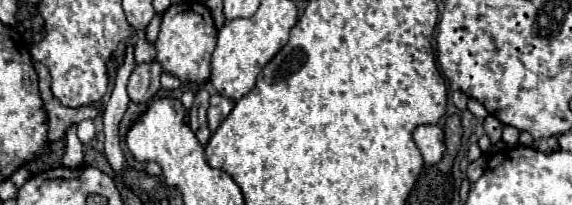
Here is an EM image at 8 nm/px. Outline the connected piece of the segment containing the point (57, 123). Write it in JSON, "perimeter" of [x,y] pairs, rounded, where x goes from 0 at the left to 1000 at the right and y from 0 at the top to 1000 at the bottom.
{"perimeter":[[[61,307],[61,346],[68,366],[68,454],[79,512],[79,551],[86,580],[82,610],[82,649],[86,649],[86,688],[100,688],[110,668],[114,629],[124,620],[124,600],[142,600],[145,580],[166,580],[177,551],[173,512],[152,512],[142,532],[121,532],[110,522],[107,502],[100,502],[100,483],[93,473],[89,434],[86,434],[86,346],[75,307]]]}

